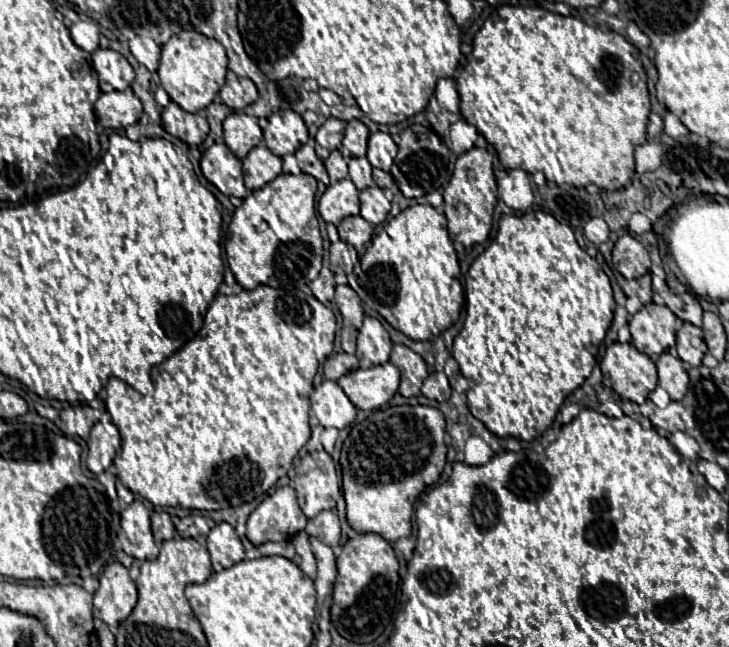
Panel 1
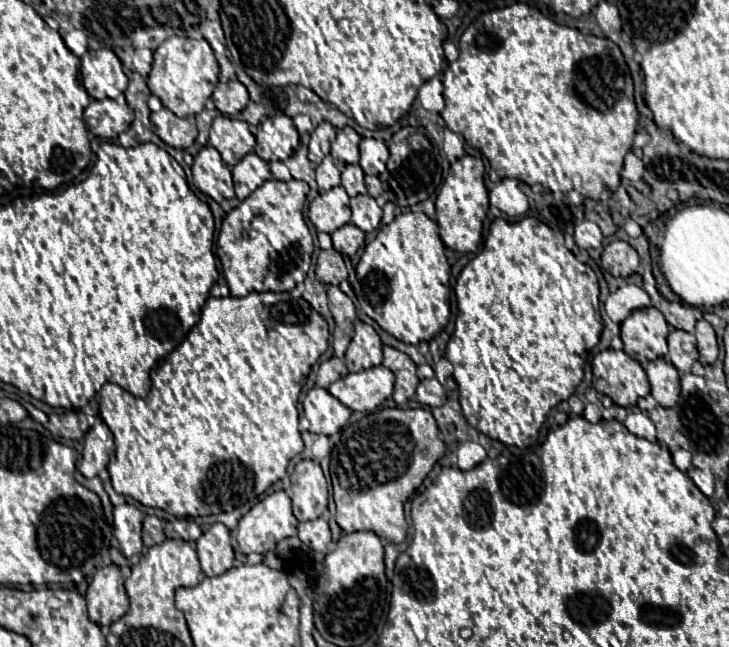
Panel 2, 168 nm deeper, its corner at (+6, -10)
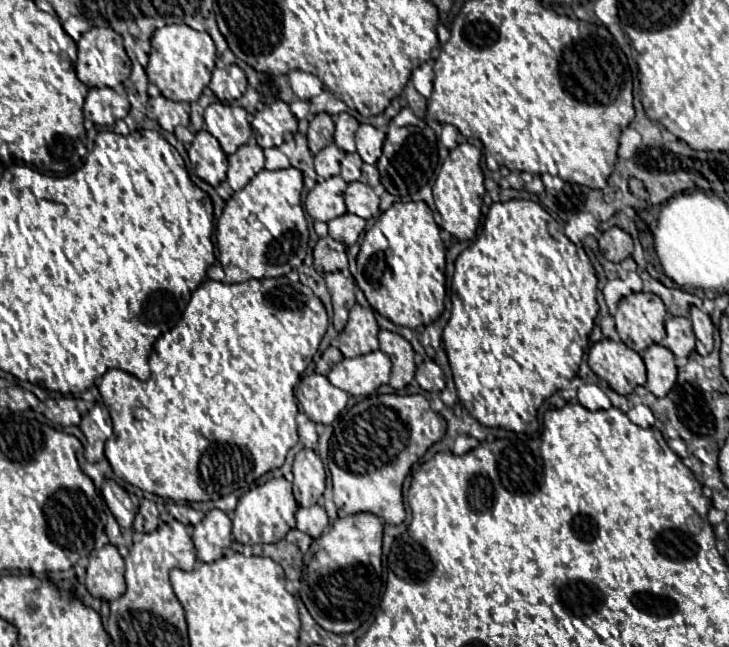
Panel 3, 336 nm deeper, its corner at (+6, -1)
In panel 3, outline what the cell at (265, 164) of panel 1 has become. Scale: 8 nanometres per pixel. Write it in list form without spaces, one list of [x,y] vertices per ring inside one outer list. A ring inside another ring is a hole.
[[[255,143],[241,145],[233,155],[227,157],[227,161],[227,181],[233,187],[233,191],[241,191],[265,165],[263,149]]]

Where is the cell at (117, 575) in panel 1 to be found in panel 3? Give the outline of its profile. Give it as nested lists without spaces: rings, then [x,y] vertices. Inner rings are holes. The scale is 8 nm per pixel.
[[[107,543],[105,547],[93,549],[93,553],[89,553],[85,585],[93,597],[113,601],[121,593],[125,593],[123,571],[123,557],[119,555],[115,545]]]

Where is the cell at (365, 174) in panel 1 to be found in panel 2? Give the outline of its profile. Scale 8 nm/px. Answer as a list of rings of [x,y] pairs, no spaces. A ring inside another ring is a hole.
[[[345,166],[343,172],[341,172],[341,184],[343,188],[347,190],[347,194],[353,198],[357,194],[367,194],[367,188],[365,188],[365,182],[363,182],[363,170],[361,166]]]

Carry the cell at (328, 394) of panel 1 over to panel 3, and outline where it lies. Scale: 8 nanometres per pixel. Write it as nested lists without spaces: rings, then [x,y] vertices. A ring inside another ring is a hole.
[[[317,373],[301,379],[295,397],[301,403],[303,413],[315,423],[333,423],[349,399],[343,389],[337,389],[325,375]]]

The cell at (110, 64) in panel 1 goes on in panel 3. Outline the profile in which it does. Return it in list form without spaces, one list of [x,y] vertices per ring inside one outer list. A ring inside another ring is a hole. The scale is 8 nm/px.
[[[93,27],[81,35],[81,41],[77,41],[77,63],[75,73],[79,81],[83,81],[87,87],[117,87],[123,83],[131,73],[131,61],[123,47],[123,37],[115,33],[111,27]]]

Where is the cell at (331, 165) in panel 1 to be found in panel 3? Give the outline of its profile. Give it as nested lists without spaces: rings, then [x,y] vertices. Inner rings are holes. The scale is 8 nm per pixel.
[[[327,145],[321,149],[321,153],[315,155],[315,171],[317,175],[329,179],[333,175],[340,174],[340,163],[343,153],[337,149],[337,145]]]

